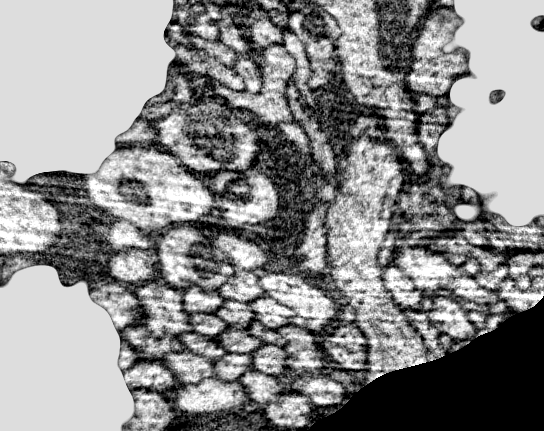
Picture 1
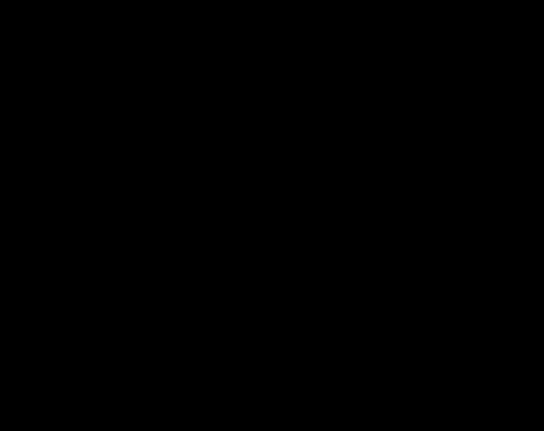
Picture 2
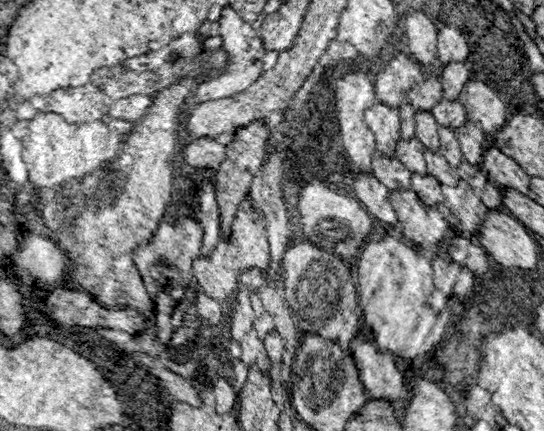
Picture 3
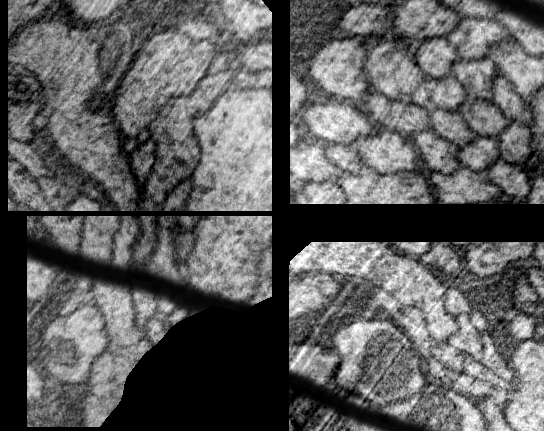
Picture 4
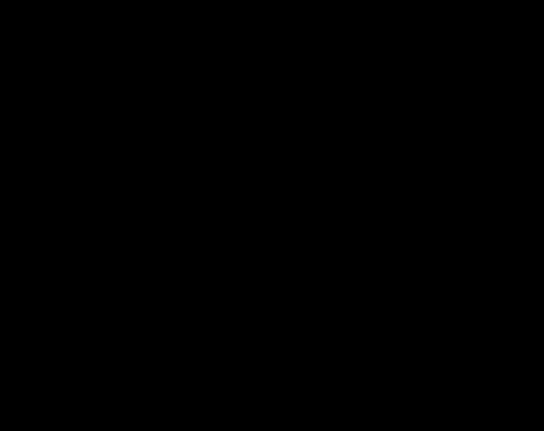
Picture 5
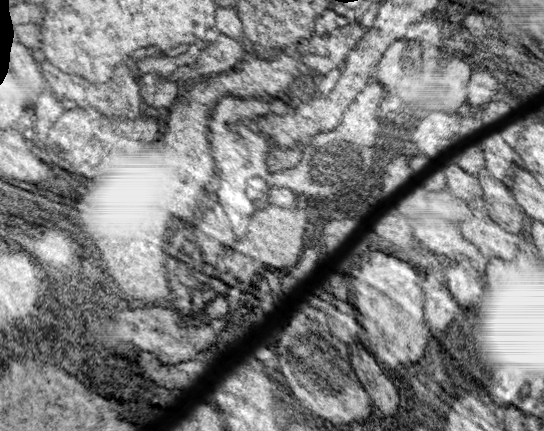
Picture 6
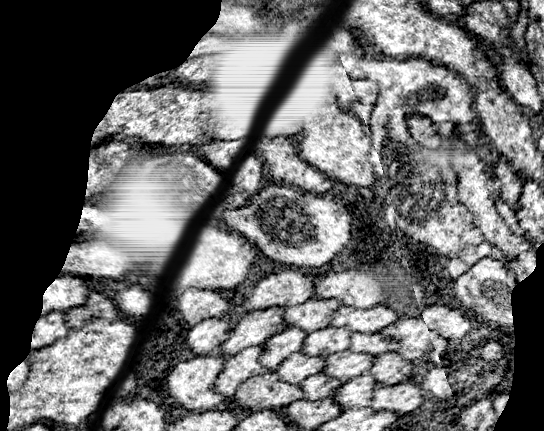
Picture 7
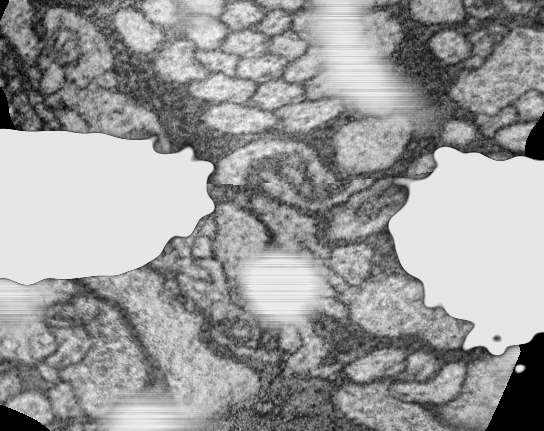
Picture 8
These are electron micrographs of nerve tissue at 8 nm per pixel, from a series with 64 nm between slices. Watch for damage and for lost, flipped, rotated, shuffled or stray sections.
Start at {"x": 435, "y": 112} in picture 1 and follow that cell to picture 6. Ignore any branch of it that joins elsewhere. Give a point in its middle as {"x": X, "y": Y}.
{"x": 159, "y": 94}

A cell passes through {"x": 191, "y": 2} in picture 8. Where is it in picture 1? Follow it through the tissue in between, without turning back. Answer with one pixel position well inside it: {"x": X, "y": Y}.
{"x": 263, "y": 388}

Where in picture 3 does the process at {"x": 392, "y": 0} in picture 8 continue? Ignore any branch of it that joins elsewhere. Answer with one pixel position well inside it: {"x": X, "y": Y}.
{"x": 538, "y": 219}

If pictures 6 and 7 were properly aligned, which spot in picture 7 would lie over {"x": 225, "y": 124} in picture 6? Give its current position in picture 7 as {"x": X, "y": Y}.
{"x": 439, "y": 77}

